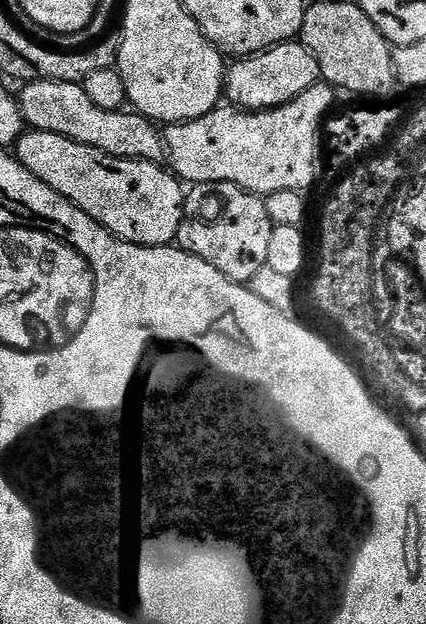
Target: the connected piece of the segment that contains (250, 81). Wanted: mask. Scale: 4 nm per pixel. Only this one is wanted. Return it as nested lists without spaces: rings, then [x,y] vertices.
[[[298,40],[284,41],[261,53],[248,55],[234,62],[236,65],[226,70],[225,97],[232,106],[244,111],[276,109],[278,105],[289,103],[320,80],[317,59]]]

